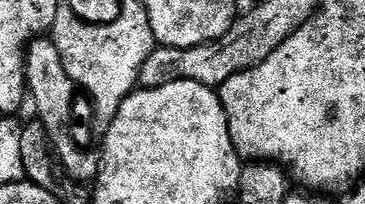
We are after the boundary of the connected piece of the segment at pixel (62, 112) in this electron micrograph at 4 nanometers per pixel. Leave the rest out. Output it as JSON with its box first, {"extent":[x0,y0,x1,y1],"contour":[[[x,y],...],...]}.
{"extent":[26,37,101,183],"contour":[[[38,37],[26,47],[26,89],[29,91],[30,101],[35,101],[35,110],[39,113],[36,114],[37,121],[47,133],[47,141],[53,147],[58,165],[63,165],[64,172],[73,181],[94,183],[99,176],[101,158],[98,153],[90,154],[75,143],[75,134],[71,131],[71,109],[75,106],[77,87],[69,72],[65,72],[61,52],[50,37]]]}

